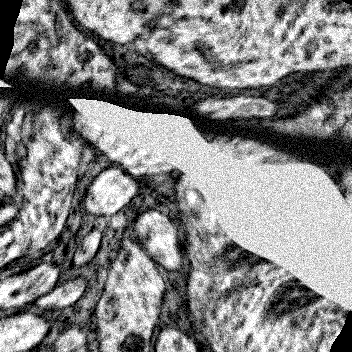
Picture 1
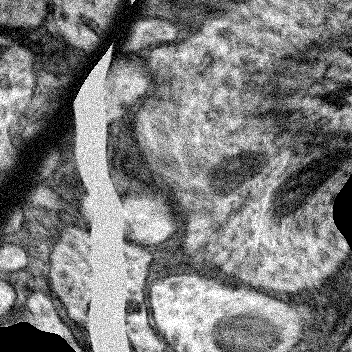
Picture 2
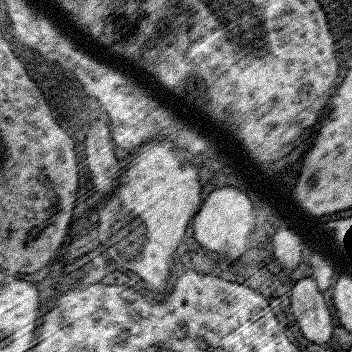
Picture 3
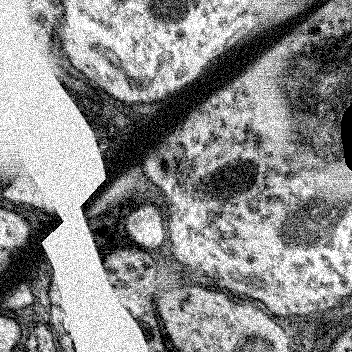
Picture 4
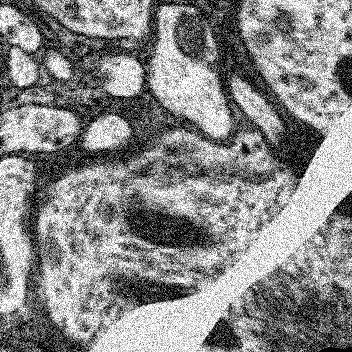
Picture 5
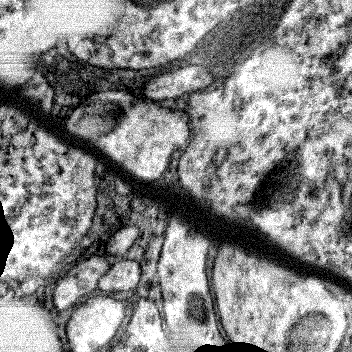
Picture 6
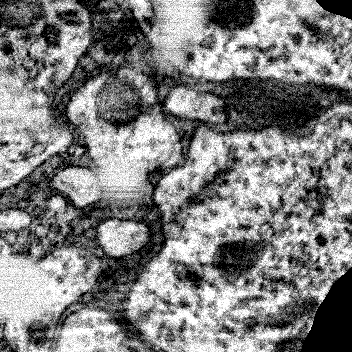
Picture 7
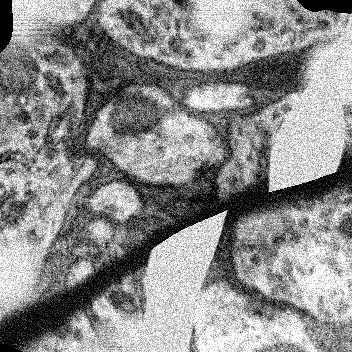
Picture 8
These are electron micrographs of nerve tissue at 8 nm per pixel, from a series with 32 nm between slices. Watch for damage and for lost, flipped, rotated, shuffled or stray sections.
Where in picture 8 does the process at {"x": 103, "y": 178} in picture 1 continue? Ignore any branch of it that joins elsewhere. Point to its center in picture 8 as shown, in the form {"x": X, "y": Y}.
{"x": 116, "y": 198}

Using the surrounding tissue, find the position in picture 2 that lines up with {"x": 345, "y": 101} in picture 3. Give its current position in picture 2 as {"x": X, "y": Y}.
{"x": 242, "y": 296}

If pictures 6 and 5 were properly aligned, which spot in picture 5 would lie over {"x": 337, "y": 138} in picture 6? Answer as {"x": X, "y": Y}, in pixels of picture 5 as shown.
{"x": 247, "y": 298}

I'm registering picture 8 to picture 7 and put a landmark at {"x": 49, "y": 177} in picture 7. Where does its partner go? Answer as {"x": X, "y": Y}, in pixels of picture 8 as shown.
{"x": 83, "y": 207}

